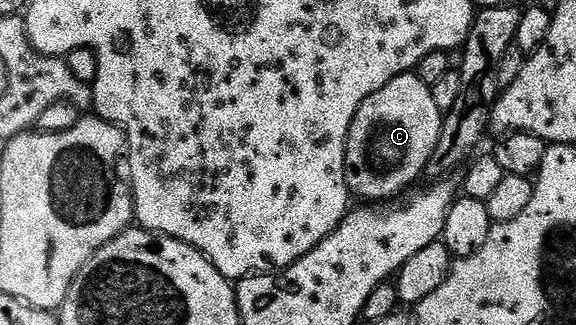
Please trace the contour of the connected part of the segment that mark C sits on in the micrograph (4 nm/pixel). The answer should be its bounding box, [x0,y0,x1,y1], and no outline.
[344,72,444,202]

